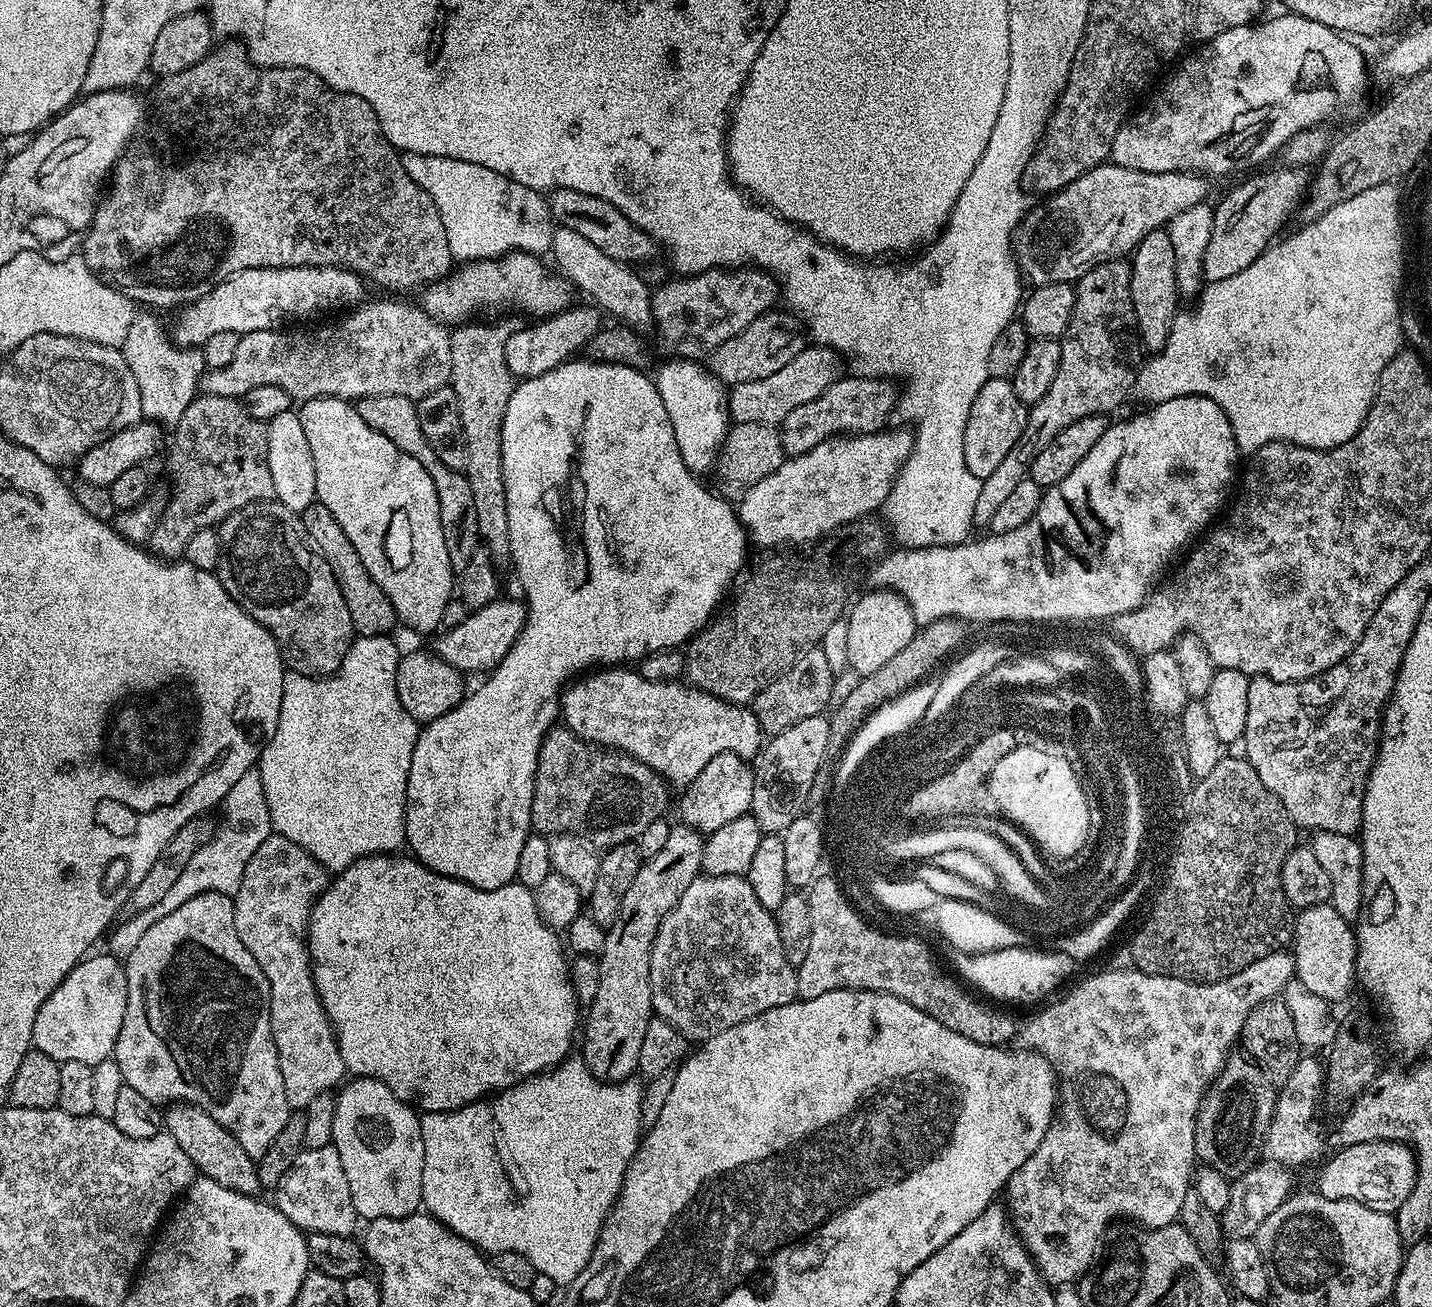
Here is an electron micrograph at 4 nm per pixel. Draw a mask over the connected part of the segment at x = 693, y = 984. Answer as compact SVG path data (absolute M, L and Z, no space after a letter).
M701 874L694 878L694 882L690 882L690 886L686 886L686 894L682 894L682 898L678 898L678 906L674 906L670 914L666 914L654 938L650 954L650 990L652 991L652 1011L659 1019L670 1022L670 1026L679 1030L685 1040L703 1042L714 1038L714 1034L722 1034L722 1030L730 1030L730 1026L738 1026L738 1022L746 1022L774 1006L786 1006L790 1001L797 999L798 982L796 981L796 968L782 950L782 938L778 938L775 915L766 906L762 906L760 899L754 895L748 879L742 876Z

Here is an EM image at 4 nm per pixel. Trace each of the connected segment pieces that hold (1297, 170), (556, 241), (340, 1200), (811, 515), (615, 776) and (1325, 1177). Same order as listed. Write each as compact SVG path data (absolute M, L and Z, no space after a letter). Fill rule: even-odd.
M1300 166L1279 167L1273 172L1262 170L1249 175L1244 178L1249 180L1242 181L1220 205L1215 205L1214 230L1206 246L1206 258L1202 258L1203 279L1207 283L1222 282L1222 278L1242 274L1242 270L1246 270L1246 266L1250 266L1250 262L1261 256L1285 231L1284 223L1297 215L1310 188L1309 173L1307 176L1304 173L1307 171Z
M556 226L552 230L551 263L555 271L571 282L577 293L585 292L597 309L617 316L621 325L633 330L651 329L652 292L648 284L627 263L610 258L610 254L602 254L598 246L593 246L586 238L574 234L574 230ZM556 263L556 265L554 264ZM605 308L605 309L604 309Z
M331 1144L321 1149L305 1148L294 1158L290 1170L282 1174L282 1182L274 1190L274 1203L295 1228L305 1233L321 1232L352 1236L358 1217L350 1198L350 1182L346 1182L346 1170L342 1170L342 1158Z
M900 428L888 431L871 432L865 436L833 436L806 454L785 459L778 470L766 474L766 478L762 478L762 482L747 492L738 504L740 522L751 543L772 548L775 544L804 544L807 540L820 540L831 532L832 535L839 533L843 524L871 517L875 508L876 511L883 509L900 467L912 452L914 439L911 431L903 432Z
M554 726L546 734L538 754L538 770L532 799L532 832L553 837L559 832L571 832L584 837L589 844L607 850L619 844L639 841L642 830L650 822L661 819L668 808L670 785L654 769L622 752L613 752L598 744L587 744L569 728Z
M1375 1140L1344 1144L1341 1149L1341 1152L1334 1153L1332 1157L1329 1155L1323 1161L1318 1190L1326 1198L1362 1202L1370 1206L1370 1210L1391 1213L1410 1198L1410 1190L1414 1190L1416 1181L1416 1153L1408 1145Z

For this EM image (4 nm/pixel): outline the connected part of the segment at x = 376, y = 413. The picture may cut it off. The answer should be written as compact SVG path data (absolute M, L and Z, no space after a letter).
M378 394L364 396L355 401L355 406L362 422L366 422L370 430L390 438L390 442L394 442L394 446L398 446L402 454L410 454L410 458L415 458L417 462L422 462L422 466L426 466L426 474L430 474L430 482L434 482L434 490L438 490L442 534L446 538L446 554L450 554L450 566L456 574L466 570L481 543L481 538L476 533L478 518L474 518L474 498L470 498L470 482L467 476L463 471L446 466L446 462L442 462L442 458L434 454L430 442L426 442L426 434L422 434L422 422L418 422L416 401L402 398L402 394Z

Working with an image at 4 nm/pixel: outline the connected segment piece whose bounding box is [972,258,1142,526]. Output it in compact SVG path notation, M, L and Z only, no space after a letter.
M1113 258L1094 266L1089 272L1082 274L1080 280L1075 281L1074 314L1070 318L1070 326L1066 326L1063 336L1059 337L1062 362L1058 362L1058 374L1054 374L1054 382L1051 384L1050 390L1046 390L1046 395L1037 404L1029 407L1028 421L1022 430L1022 438L1018 438L1018 442L1014 442L1010 454L1006 454L1006 458L1002 458L1002 463L990 473L990 478L980 481L980 493L974 502L973 525L991 525L994 514L997 513L1009 494L1017 488L1018 482L1029 479L1036 455L1042 450L1046 450L1046 446L1050 446L1050 442L1054 442L1054 438L1058 438L1058 434L1062 434L1062 430L1066 430L1066 426L1070 426L1070 422L1078 422L1078 418L1087 416L1112 414L1112 411L1124 399L1126 401L1129 399L1134 386L1136 370L1142 363L1142 355L1140 356L1142 345L1136 331L1134 302L1130 298L1131 277L1131 263L1124 258Z

